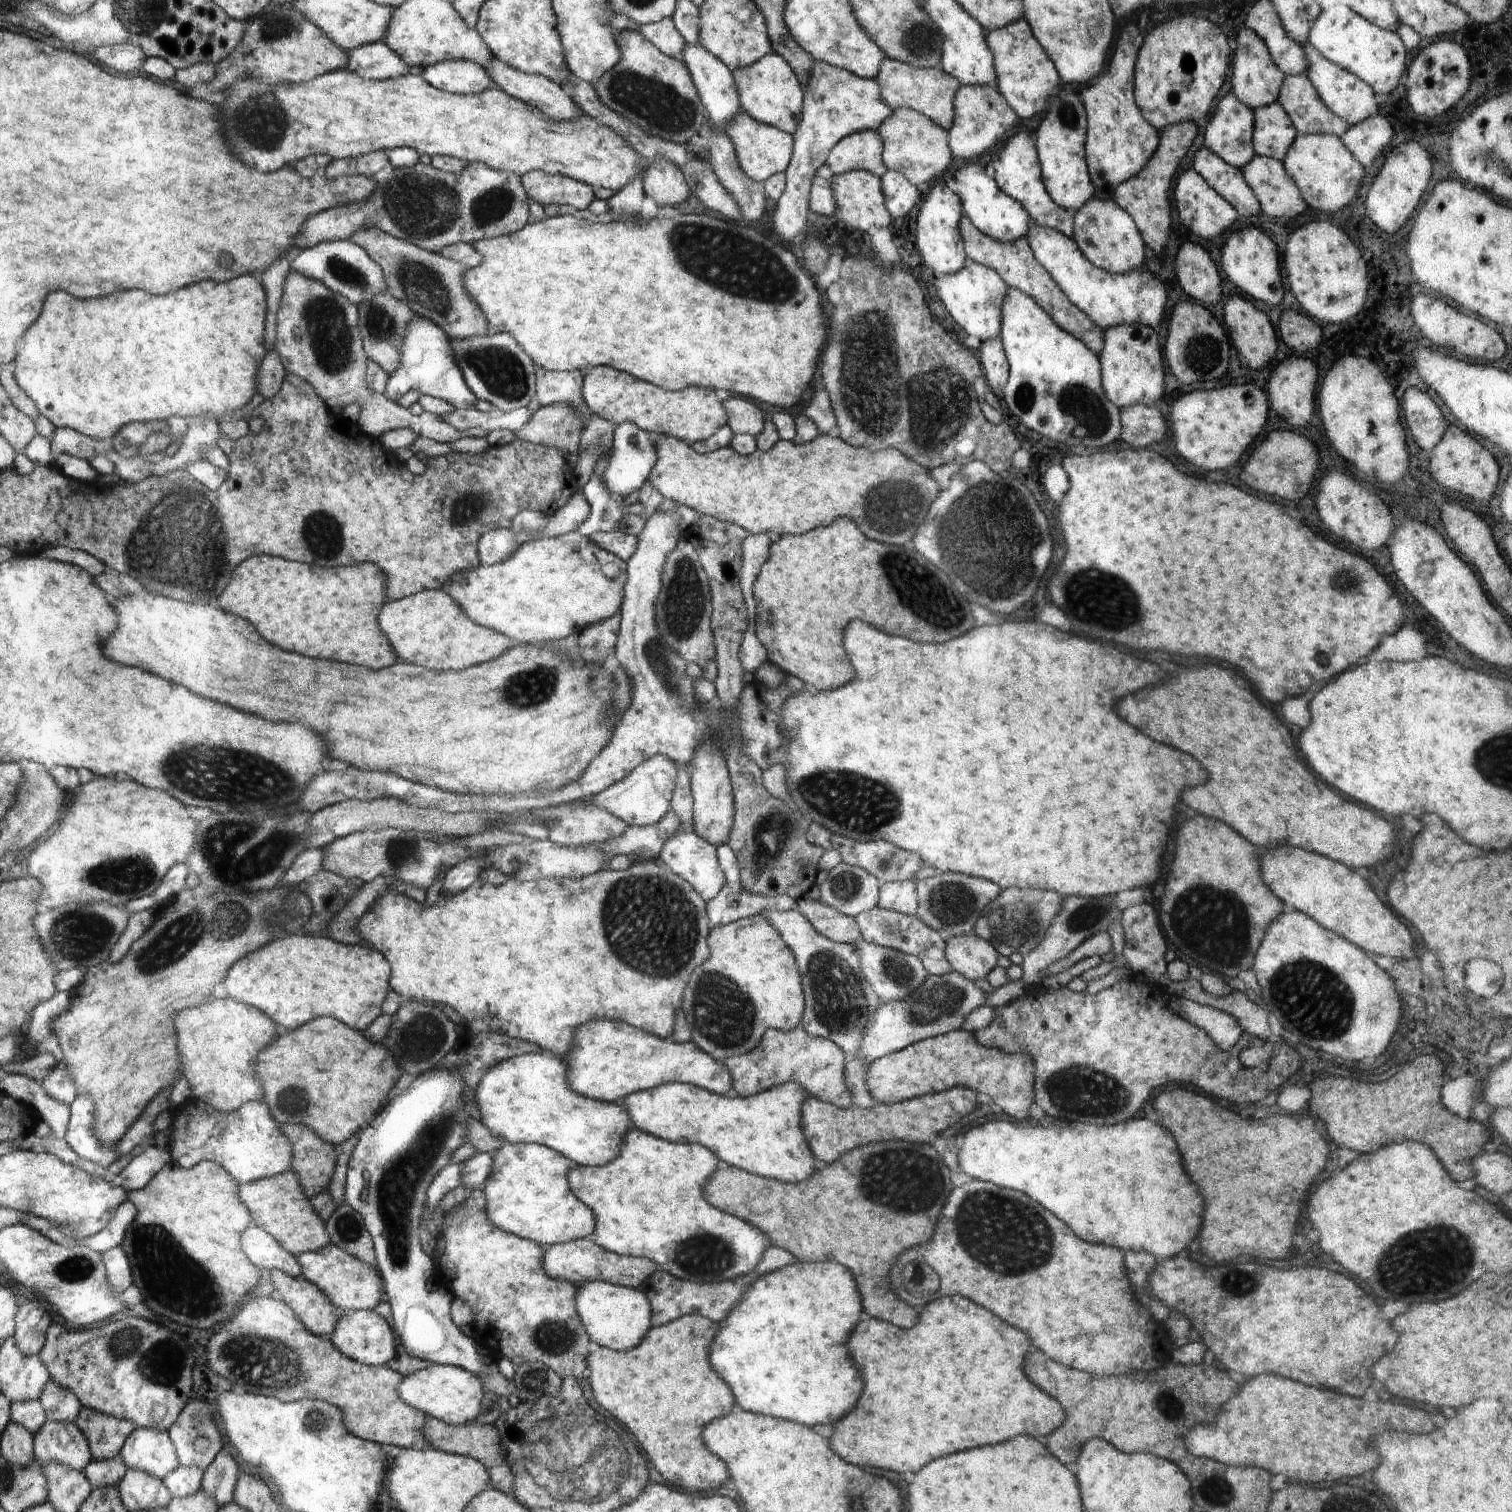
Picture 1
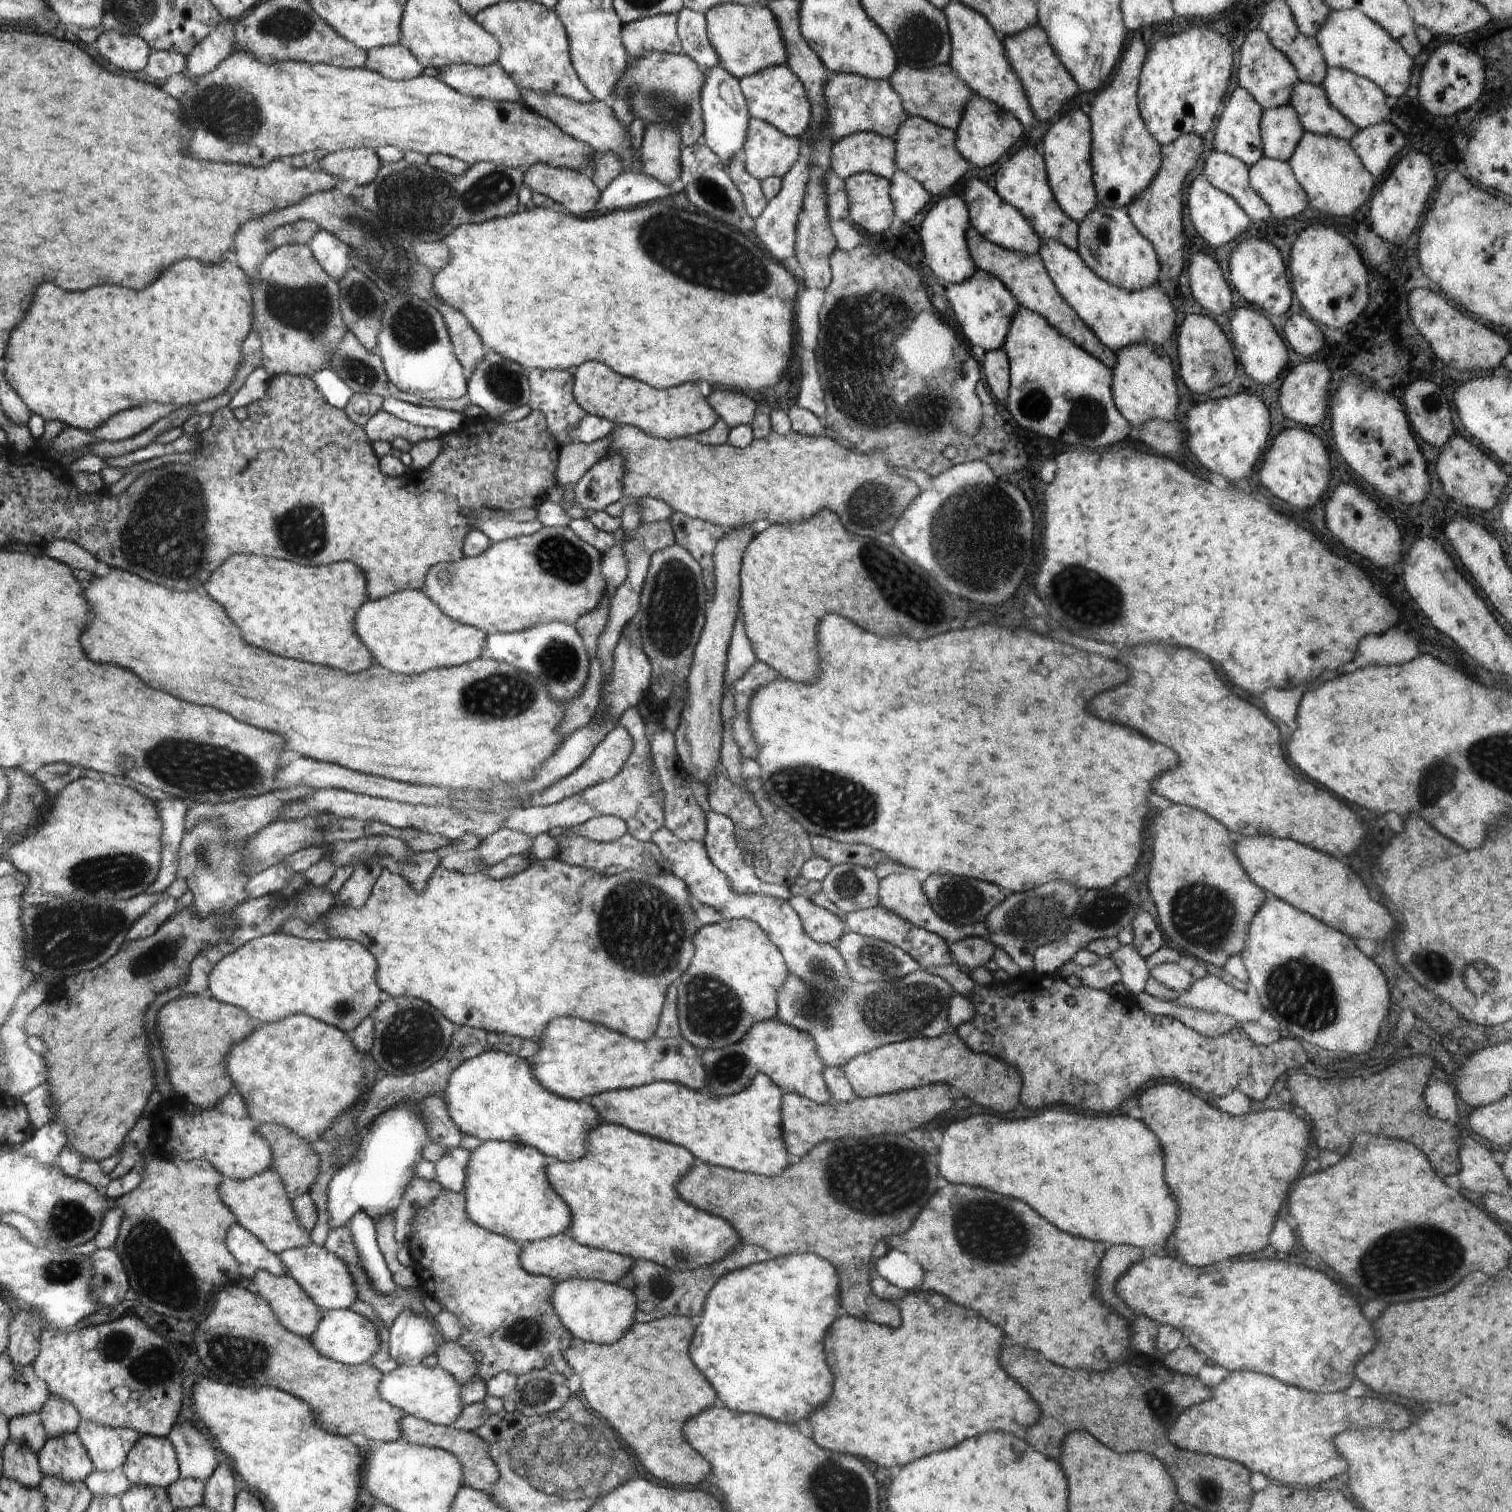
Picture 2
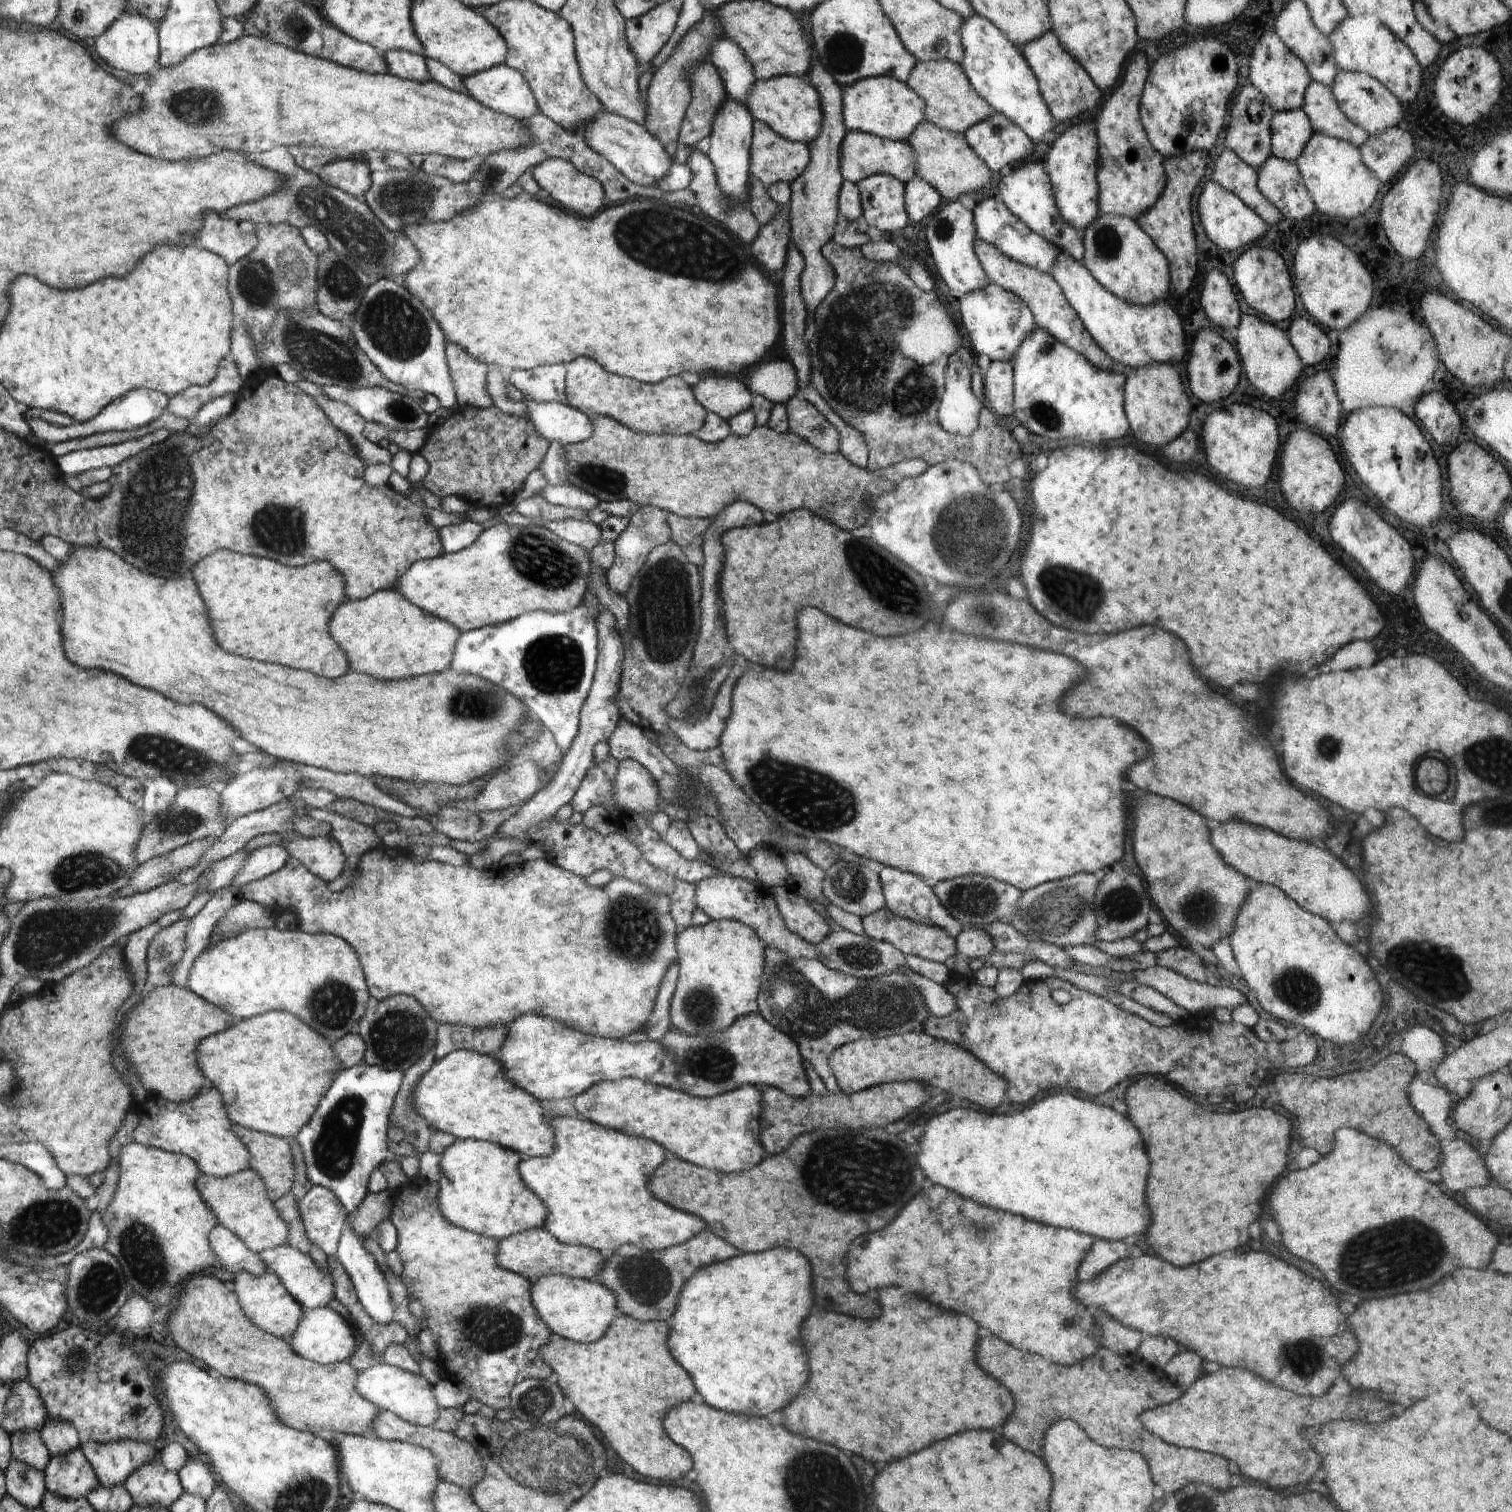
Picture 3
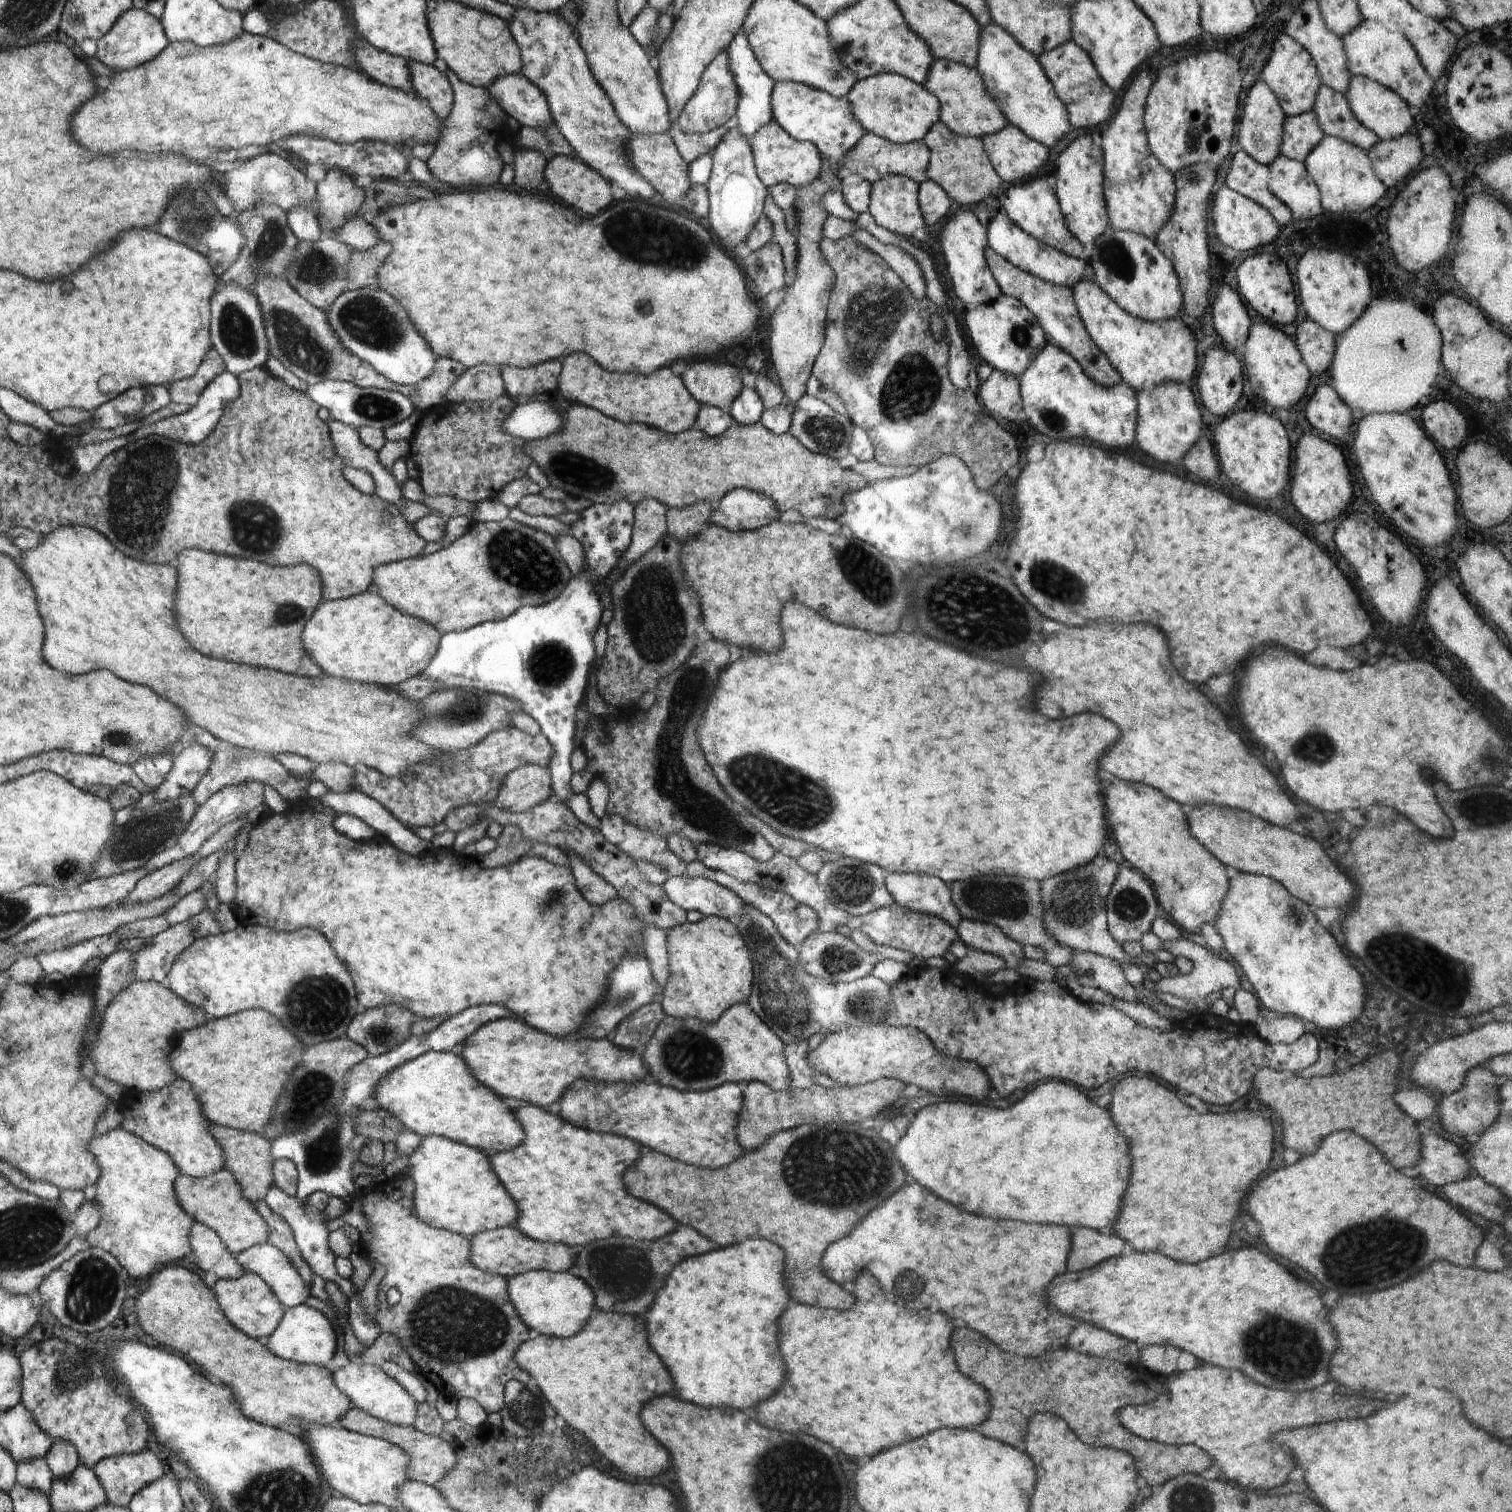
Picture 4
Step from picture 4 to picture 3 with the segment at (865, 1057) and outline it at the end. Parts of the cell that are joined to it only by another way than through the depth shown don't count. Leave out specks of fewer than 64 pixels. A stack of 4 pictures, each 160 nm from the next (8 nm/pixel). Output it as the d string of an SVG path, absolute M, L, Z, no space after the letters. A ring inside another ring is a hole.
M926 1031L860 1039L838 1047L829 1058L837 1083L846 1094L860 1092L882 1083L918 1081L930 1088L941 1088L982 1108L996 1108L1008 1084L996 1072L990 1072L979 1058L965 1048L931 1037Z

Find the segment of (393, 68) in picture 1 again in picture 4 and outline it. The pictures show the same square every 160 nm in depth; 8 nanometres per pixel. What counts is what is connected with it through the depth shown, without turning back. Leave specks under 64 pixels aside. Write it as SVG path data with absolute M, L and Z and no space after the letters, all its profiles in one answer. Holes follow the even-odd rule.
M410 61L410 76L413 90L429 101L429 105L439 117L446 119L452 114L453 87L448 72L438 71L434 65Z

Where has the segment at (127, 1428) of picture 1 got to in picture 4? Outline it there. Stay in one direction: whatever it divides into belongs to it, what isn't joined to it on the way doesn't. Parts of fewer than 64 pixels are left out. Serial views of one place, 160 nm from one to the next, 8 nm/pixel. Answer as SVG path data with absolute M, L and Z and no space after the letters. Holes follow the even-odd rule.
M154 1451L114 1455L94 1466L94 1472L108 1494L108 1502L126 1507L142 1487L160 1479L164 1472L162 1462Z

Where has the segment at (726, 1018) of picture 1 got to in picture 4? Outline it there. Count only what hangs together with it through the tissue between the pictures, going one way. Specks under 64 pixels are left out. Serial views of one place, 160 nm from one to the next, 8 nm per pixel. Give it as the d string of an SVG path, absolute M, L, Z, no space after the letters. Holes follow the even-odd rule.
M708 915L700 921L675 926L667 932L670 976L661 990L660 1001L663 1011L671 1017L685 1019L696 1017L713 1023L732 1005L749 1002L753 981L753 966L748 948L741 937L741 932L731 919Z

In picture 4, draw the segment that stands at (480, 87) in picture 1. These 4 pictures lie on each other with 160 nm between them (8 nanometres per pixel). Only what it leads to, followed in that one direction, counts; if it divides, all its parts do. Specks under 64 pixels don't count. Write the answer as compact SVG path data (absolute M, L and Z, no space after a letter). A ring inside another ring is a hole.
M518 73L504 75L484 88L498 103L498 106L501 106L503 112L508 116L512 116L522 127L545 129L546 127L554 126L548 98L533 81L528 80L524 75Z

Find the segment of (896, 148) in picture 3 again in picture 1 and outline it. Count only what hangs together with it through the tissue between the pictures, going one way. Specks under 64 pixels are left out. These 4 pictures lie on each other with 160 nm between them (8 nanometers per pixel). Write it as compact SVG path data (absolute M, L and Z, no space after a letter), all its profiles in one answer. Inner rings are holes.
M874 130L849 134L834 145L825 164L835 175L848 171L866 171L881 178L887 171L881 136Z

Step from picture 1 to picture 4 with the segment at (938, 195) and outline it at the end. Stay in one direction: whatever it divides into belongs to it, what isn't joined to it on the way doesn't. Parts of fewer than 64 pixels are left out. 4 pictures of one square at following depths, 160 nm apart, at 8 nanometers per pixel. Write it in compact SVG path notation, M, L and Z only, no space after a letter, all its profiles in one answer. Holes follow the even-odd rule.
M970 210L956 212L940 232L940 246L954 290L968 311L990 304L1001 296L1002 290L986 263L986 250L989 247L988 230L983 220L976 218Z

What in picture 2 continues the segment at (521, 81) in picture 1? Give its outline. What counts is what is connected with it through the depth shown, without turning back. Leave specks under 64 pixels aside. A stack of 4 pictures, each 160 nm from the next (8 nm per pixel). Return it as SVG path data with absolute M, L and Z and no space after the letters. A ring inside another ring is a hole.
M518 86L518 88L521 90L522 96L524 96L524 105L534 113L553 121L566 135L573 136L579 141L591 145L597 158L600 158L608 151L612 151L622 156L624 165L633 165L635 163L633 149L629 144L629 134L624 131L621 122L613 115L612 109L606 102L594 100L589 103L579 103L573 98L569 99L558 93L533 91L522 86Z

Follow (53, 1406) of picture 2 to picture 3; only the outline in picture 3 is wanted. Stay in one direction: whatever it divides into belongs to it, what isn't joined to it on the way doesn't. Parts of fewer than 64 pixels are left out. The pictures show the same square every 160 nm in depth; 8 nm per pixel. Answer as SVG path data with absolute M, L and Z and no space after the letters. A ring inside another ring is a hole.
M49 1414L44 1426L39 1431L52 1457L80 1446L77 1430L69 1422L55 1419L50 1417Z

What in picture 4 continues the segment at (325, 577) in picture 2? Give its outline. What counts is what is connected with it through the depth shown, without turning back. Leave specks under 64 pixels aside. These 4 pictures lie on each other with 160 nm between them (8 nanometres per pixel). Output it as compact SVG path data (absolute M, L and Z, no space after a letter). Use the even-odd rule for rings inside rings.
M184 550L178 556L178 626L182 628L186 640L198 648L198 652L230 662L242 662L250 666L274 668L288 674L298 674L304 666L304 676L318 678L321 668L306 652L301 636L305 624L317 610L324 596L321 576L312 566L268 566L258 560L244 560L232 556L218 556L202 550Z

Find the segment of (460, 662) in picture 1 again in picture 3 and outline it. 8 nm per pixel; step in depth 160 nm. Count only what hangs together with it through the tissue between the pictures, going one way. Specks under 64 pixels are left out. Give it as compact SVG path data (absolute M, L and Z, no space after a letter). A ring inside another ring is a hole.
M396 588L375 592L362 600L346 600L333 612L329 631L350 656L354 670L384 680L413 679L450 669L462 632L449 621L412 604Z

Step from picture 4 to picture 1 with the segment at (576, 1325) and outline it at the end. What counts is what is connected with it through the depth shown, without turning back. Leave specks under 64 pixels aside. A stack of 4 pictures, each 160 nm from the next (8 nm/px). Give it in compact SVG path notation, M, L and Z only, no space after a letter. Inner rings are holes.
M587 1281L577 1286L577 1311L589 1339L615 1351L636 1348L653 1326L653 1305L640 1288L632 1289L606 1281Z

